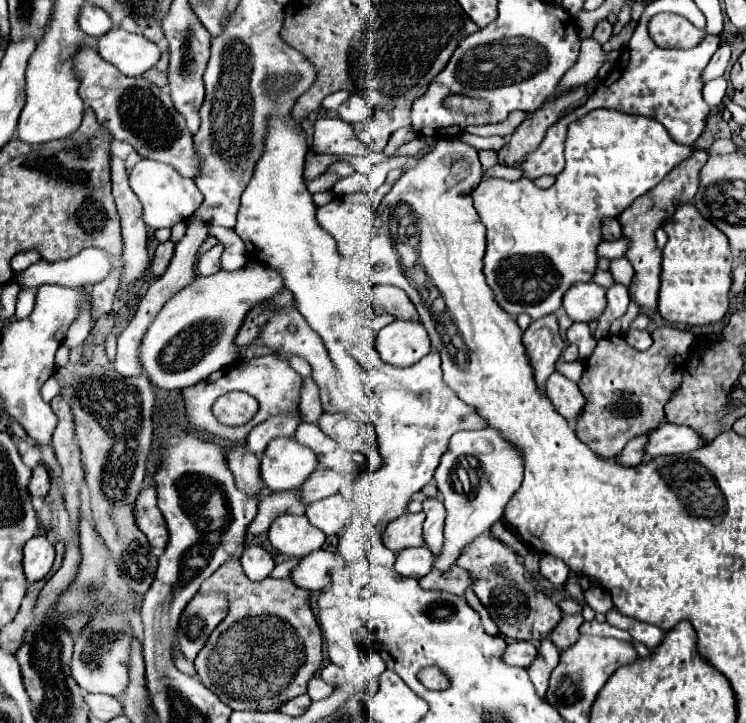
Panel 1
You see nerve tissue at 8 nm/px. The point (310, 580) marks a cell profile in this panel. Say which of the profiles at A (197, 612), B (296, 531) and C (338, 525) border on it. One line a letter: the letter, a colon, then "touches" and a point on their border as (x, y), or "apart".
A: apart
B: touches (309, 553)
C: apart

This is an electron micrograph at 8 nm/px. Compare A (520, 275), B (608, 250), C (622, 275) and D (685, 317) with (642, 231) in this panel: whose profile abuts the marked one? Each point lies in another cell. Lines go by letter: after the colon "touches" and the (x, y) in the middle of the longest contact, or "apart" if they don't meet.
A: touches (655, 186)
B: touches (628, 245)
C: touches (633, 269)
D: touches (659, 280)

